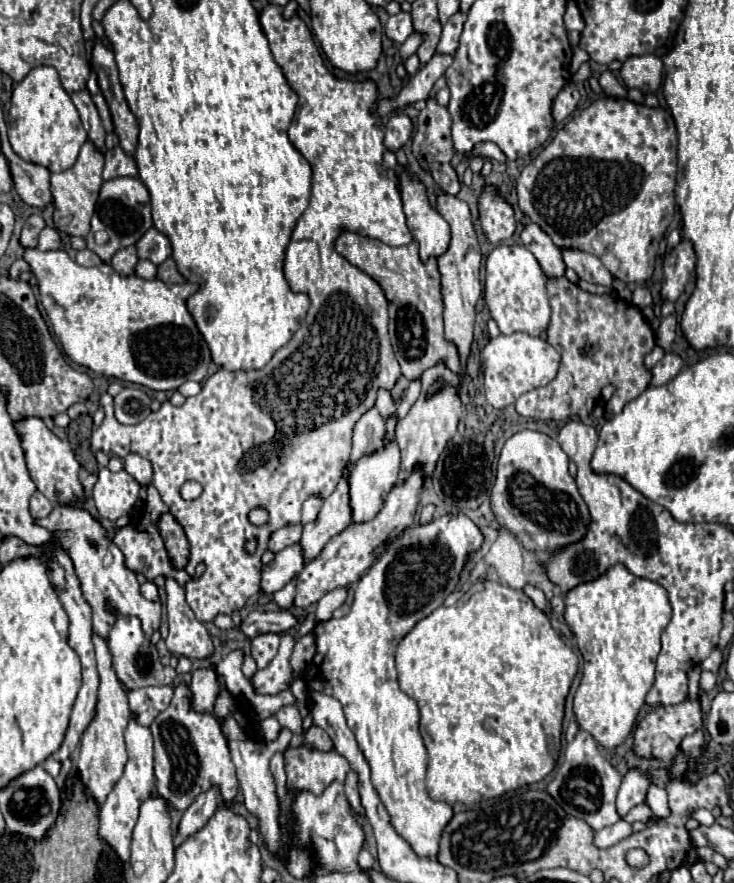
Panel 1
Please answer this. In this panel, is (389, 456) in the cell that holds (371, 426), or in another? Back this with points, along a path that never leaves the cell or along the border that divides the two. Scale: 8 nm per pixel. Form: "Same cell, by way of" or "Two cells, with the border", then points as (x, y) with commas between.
Two cells, with the border (351, 468), (355, 467), (360, 457), (373, 454), (373, 452), (377, 452), (377, 450), (387, 445), (386, 419)

